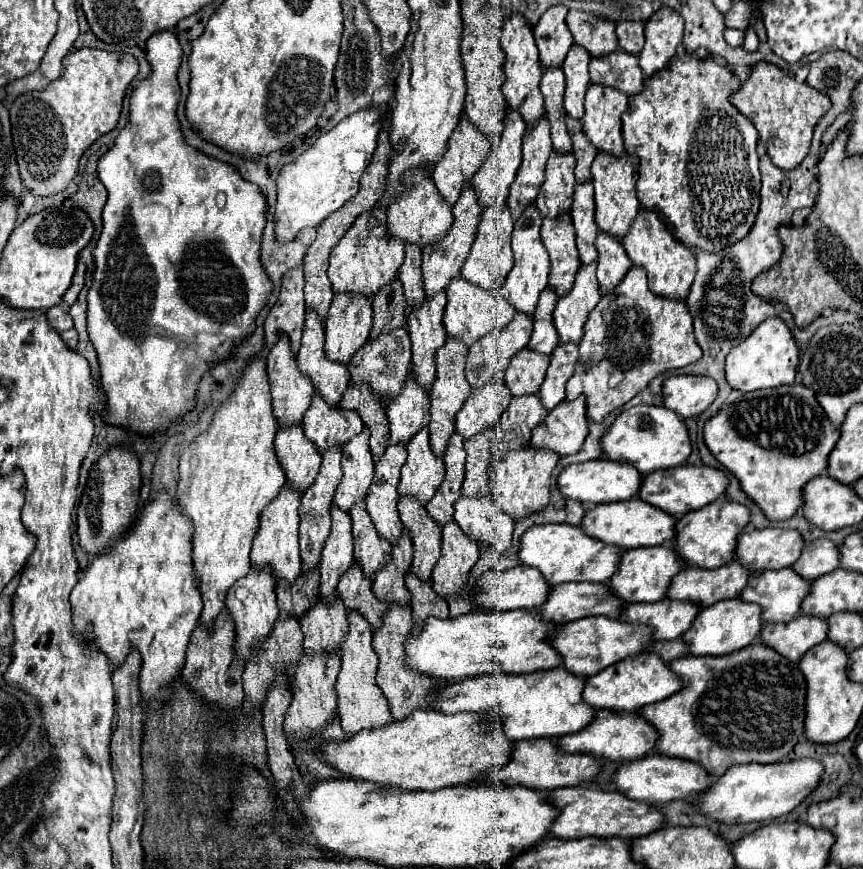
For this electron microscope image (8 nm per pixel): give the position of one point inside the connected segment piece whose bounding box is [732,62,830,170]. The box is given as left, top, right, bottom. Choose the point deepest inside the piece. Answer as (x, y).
(784, 112)

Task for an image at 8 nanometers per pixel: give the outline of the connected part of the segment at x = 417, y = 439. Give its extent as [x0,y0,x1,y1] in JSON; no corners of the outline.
[398,428,444,504]

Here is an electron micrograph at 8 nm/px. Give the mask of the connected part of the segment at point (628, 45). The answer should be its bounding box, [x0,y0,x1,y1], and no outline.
[616,20,644,54]

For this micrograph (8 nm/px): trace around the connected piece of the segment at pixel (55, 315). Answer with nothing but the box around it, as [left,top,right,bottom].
[46,306,74,332]

